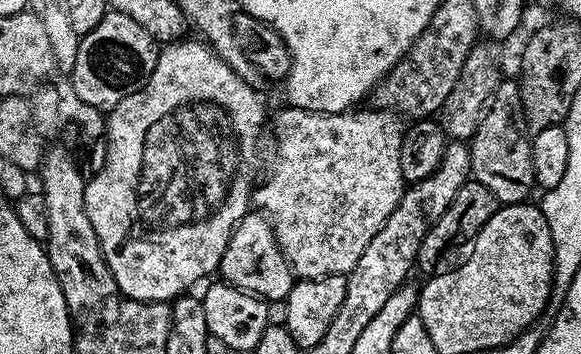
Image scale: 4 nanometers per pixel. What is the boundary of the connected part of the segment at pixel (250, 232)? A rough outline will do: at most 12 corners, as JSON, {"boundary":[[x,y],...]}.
{"boundary":[[250,211],[233,229],[219,277],[285,300],[293,269],[273,223]]}

